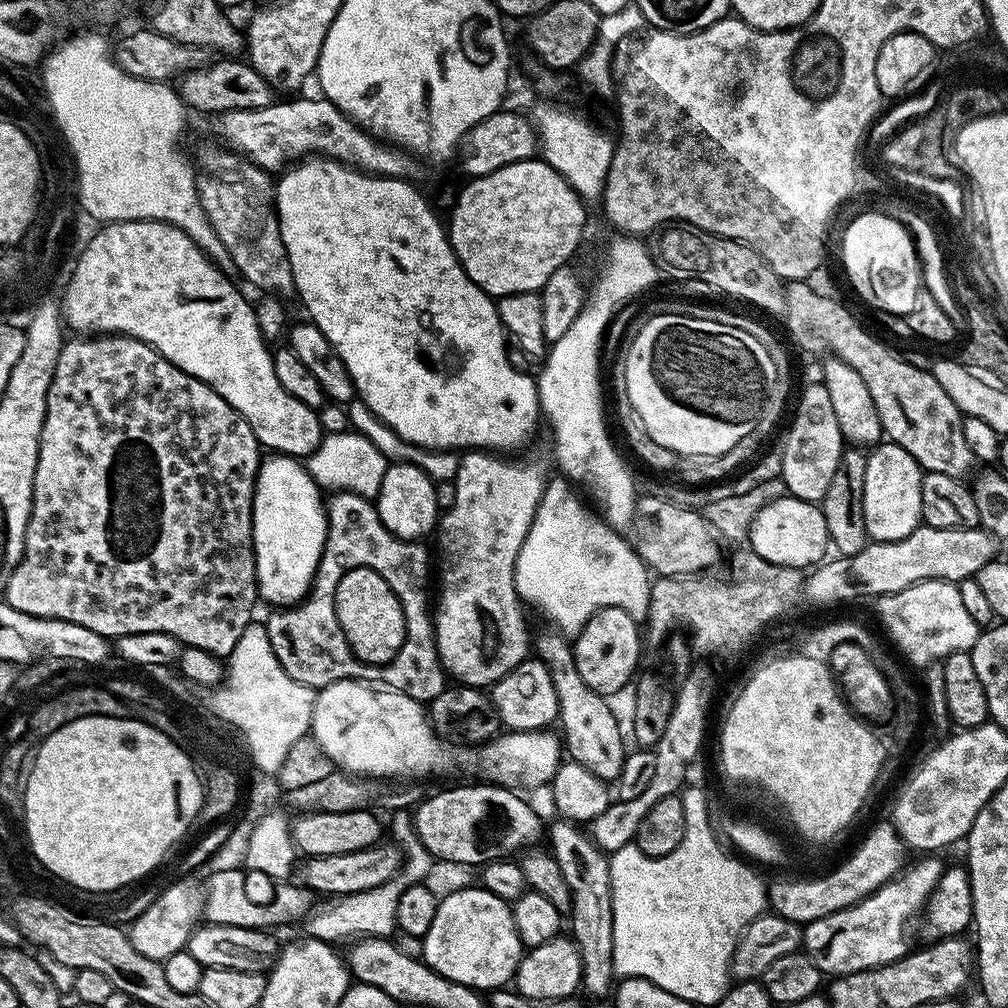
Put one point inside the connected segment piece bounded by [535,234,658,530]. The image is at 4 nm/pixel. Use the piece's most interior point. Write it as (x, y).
(569, 385)

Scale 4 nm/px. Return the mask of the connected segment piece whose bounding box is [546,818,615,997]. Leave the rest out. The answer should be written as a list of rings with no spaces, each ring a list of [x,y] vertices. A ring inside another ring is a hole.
[[[557,819],[557,824],[547,829],[546,844],[560,868],[562,878],[571,892],[570,931],[580,949],[583,966],[581,987],[589,997],[602,996],[611,991],[615,972],[613,970],[613,906],[610,886],[609,857],[592,841],[591,836],[579,823]]]

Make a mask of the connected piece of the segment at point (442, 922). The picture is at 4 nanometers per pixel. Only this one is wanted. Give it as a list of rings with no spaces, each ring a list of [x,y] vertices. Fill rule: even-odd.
[[[482,886],[476,888],[460,888],[448,897],[441,899],[436,905],[436,913],[430,922],[430,930],[422,938],[425,964],[458,984],[464,984],[475,990],[491,990],[503,988],[515,977],[516,967],[520,965],[522,945],[518,938],[518,930],[514,926],[514,918],[509,901],[490,894]]]

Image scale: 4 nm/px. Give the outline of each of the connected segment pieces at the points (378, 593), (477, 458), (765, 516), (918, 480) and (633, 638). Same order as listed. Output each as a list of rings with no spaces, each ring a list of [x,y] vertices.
[[[362,574],[362,576],[346,578],[338,586],[338,592],[336,592],[338,614],[342,620],[342,628],[348,638],[350,650],[358,652],[364,660],[382,664],[389,650],[398,644],[398,638],[402,638],[404,611],[398,610],[394,596],[390,594],[390,590],[384,584],[384,578],[376,578],[372,574]]]
[[[468,450],[460,456],[460,465],[456,471],[456,493],[454,494],[454,506],[443,509],[442,515],[438,520],[438,527],[435,529],[436,548],[440,551],[440,601],[434,604],[434,631],[436,633],[436,649],[440,655],[439,662],[444,667],[445,673],[452,676],[453,681],[470,688],[487,689],[496,684],[510,670],[514,670],[523,660],[530,656],[530,636],[528,640],[528,620],[524,617],[525,605],[516,593],[516,559],[522,550],[522,542],[534,522],[536,508],[540,505],[540,499],[544,493],[546,475],[544,468],[536,460],[524,460],[521,464],[515,464],[515,459],[505,458],[500,454],[493,454],[488,450]]]
[[[784,495],[758,510],[758,514],[748,527],[746,537],[751,551],[757,552],[766,562],[774,562],[791,568],[807,569],[816,566],[829,555],[830,541],[826,530],[823,507],[810,500],[799,500],[796,496]]]
[[[891,442],[881,443],[867,453],[866,490],[862,494],[862,514],[866,514],[866,530],[873,541],[901,540],[922,521],[922,478],[920,463]]]
[[[604,608],[589,618],[574,640],[578,674],[582,674],[582,682],[586,682],[586,686],[601,692],[606,698],[612,698],[615,692],[620,692],[628,683],[628,687],[633,683],[641,667],[642,632],[636,628],[639,628],[637,621],[632,620],[630,614],[621,608]]]

